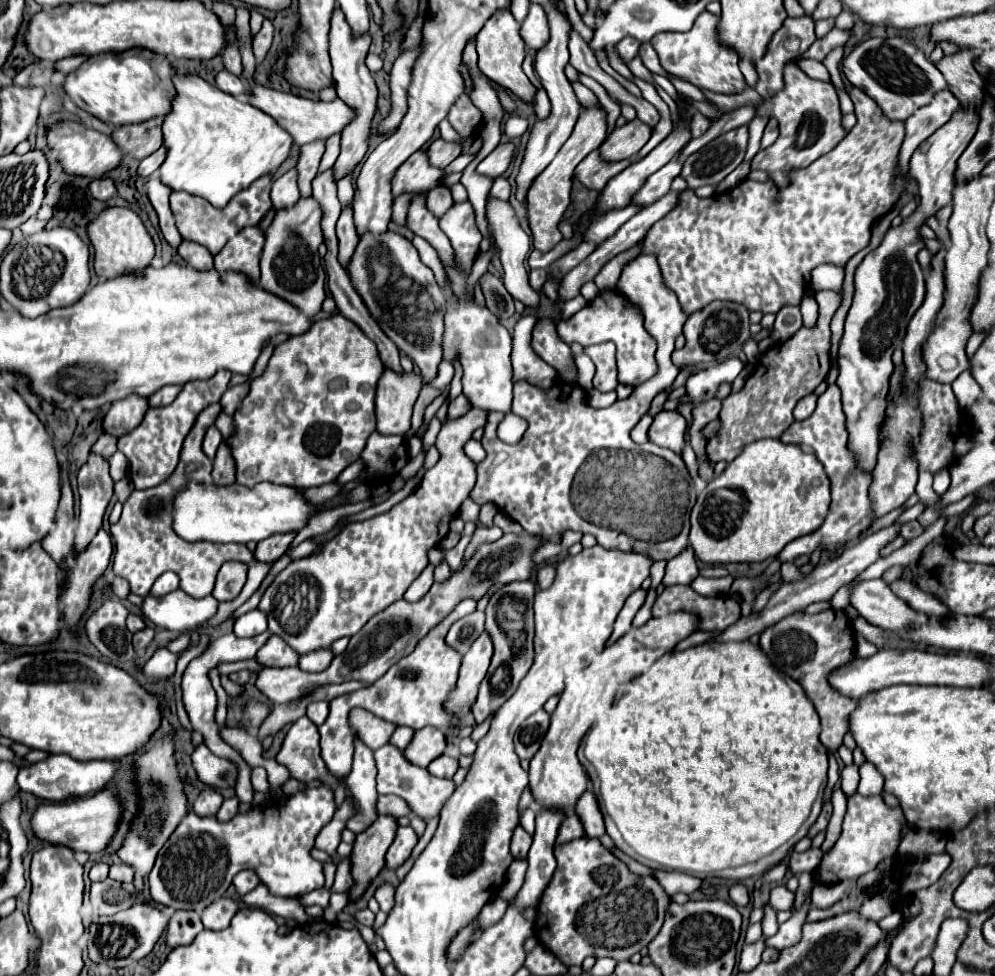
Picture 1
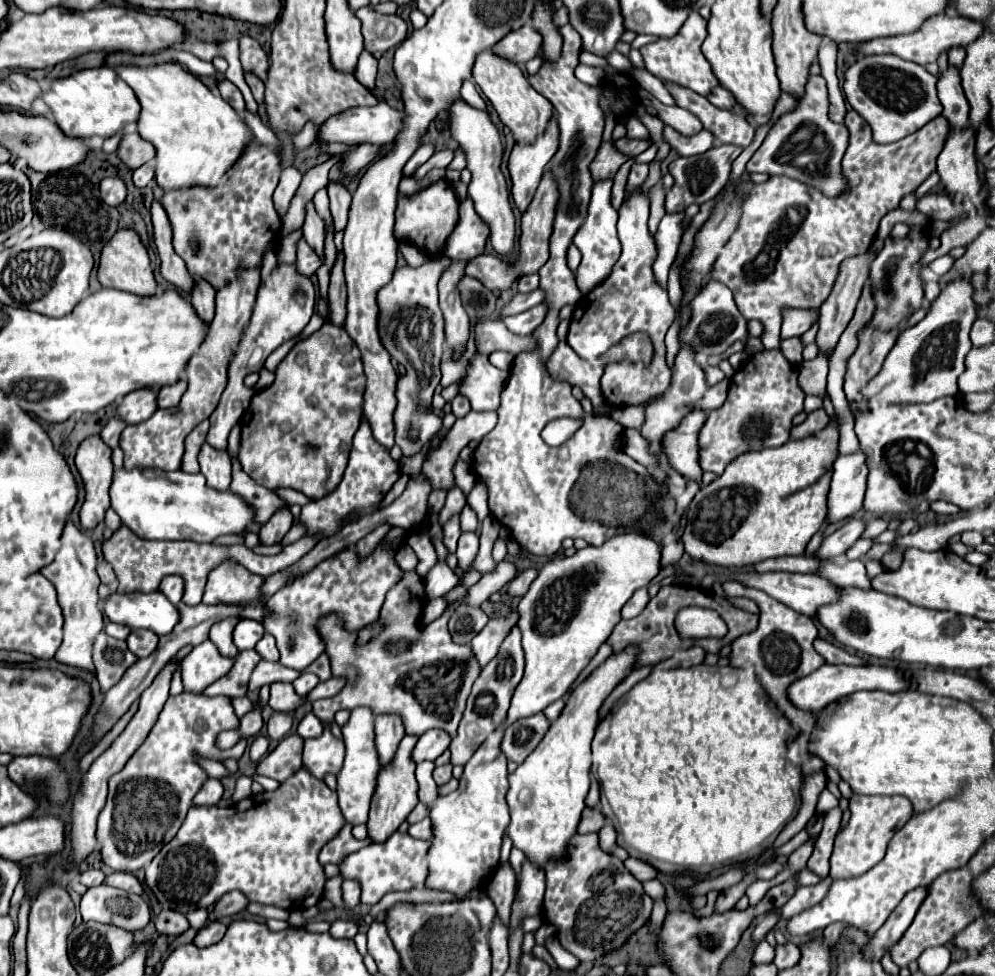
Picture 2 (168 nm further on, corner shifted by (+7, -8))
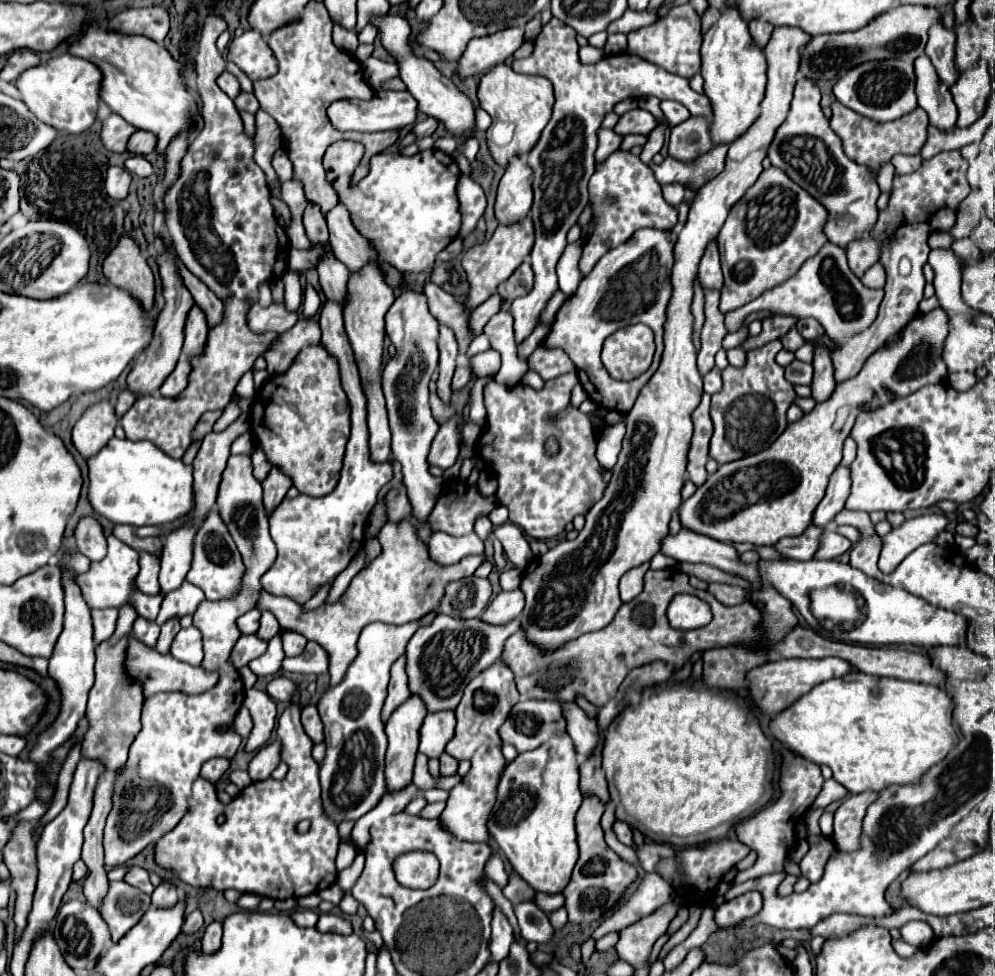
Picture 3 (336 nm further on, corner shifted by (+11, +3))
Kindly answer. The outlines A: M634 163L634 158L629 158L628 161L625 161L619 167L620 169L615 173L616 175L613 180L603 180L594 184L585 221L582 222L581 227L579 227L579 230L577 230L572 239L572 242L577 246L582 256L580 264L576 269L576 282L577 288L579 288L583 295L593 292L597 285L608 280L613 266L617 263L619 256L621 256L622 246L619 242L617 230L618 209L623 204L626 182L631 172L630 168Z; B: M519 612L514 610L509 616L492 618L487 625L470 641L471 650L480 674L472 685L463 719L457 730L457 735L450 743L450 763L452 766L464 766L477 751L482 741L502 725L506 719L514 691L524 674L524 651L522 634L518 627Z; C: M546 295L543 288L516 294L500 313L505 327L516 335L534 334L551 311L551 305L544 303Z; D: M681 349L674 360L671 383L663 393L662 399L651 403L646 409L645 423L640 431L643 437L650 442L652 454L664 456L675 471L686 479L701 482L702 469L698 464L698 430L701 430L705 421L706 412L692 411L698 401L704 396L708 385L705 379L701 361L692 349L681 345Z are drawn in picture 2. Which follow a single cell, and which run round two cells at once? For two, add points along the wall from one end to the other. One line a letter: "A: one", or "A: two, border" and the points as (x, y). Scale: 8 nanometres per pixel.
A: two, border (613, 180), (609, 201), (617, 211)
B: two, border (517, 624), (505, 634), (496, 653), (480, 668)
C: two, border (543, 302), (541, 301), (527, 310), (501, 318)
D: two, border (692, 411), (687, 413), (660, 439), (659, 444), (664, 455)

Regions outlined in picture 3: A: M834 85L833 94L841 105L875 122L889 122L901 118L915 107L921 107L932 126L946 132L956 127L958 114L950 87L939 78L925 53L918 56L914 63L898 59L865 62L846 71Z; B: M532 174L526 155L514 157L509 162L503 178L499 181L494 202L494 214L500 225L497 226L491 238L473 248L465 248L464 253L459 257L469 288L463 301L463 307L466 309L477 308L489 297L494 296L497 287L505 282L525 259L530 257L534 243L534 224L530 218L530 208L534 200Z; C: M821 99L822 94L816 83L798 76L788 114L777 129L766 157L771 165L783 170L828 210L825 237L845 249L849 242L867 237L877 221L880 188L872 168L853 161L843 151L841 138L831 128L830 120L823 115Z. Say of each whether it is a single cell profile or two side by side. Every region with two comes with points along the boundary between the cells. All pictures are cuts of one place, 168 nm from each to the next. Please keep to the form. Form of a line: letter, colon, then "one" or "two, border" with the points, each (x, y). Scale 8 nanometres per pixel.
A: two, border (914, 63), (914, 93), (918, 106)
B: two, border (529, 215), (509, 225), (500, 225)
C: one

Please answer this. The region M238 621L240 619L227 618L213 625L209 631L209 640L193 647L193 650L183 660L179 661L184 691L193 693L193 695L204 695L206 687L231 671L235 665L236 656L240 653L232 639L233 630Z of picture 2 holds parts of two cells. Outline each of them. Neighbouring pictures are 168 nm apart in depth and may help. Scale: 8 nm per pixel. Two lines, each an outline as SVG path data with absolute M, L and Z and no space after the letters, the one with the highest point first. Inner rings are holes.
M227 618L213 625L213 628L209 631L209 640L215 643L221 655L225 655L225 657L236 658L240 653L232 639L233 630L238 621L240 619Z
M205 640L192 649L179 661L182 685L187 693L204 695L206 687L231 671L236 658L221 655L211 640Z

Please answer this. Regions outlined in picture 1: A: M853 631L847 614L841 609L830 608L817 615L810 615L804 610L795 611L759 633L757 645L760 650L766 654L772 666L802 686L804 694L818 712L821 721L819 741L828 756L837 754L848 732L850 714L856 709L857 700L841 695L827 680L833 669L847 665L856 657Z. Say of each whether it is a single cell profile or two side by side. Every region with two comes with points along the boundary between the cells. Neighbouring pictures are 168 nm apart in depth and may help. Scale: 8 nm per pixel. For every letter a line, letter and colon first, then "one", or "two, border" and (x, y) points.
A: one

